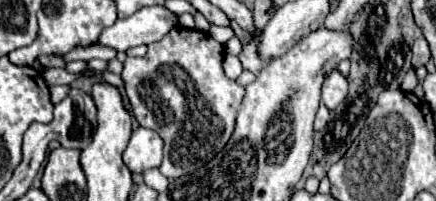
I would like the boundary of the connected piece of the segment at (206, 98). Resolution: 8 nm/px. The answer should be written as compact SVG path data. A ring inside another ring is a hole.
M175 26L163 40L149 46L147 56L125 60L125 68L121 74L125 80L125 96L129 98L133 116L137 118L139 126L159 132L165 148L163 164L159 166L159 170L169 180L177 180L179 176L191 174L205 166L217 152L223 150L235 128L235 114L245 96L245 88L225 76L221 68L223 54L225 48L209 34Z

